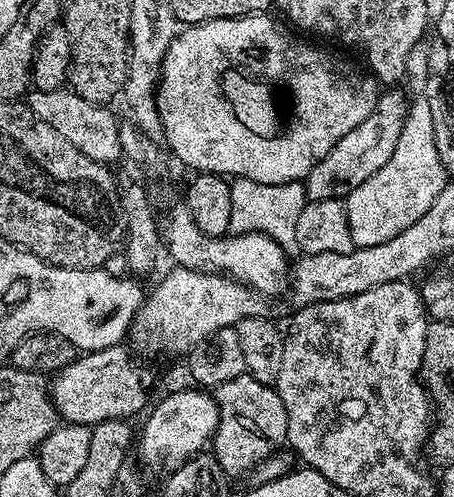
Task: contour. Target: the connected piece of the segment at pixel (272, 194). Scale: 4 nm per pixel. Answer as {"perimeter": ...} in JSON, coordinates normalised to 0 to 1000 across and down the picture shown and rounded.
{"perimeter":[[[522,356],[507,368],[507,376],[507,465],[513,471],[577,469],[604,481],[628,511],[643,513],[659,503],[656,439],[678,406],[667,366],[586,372]]]}

